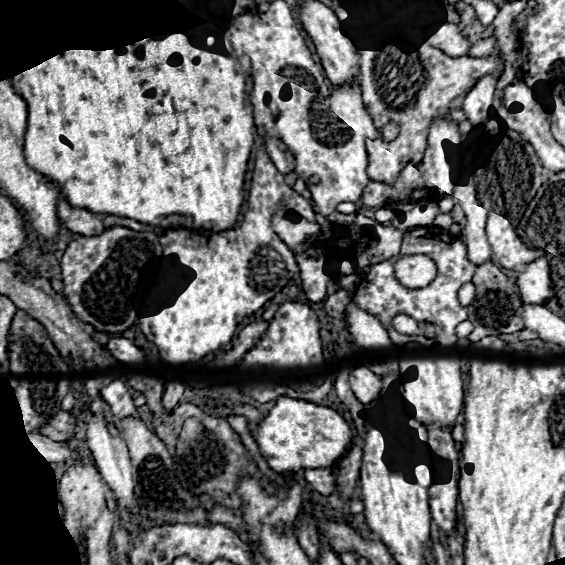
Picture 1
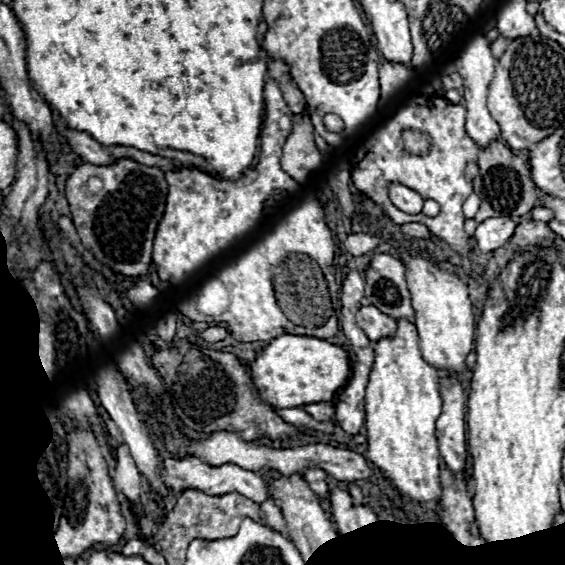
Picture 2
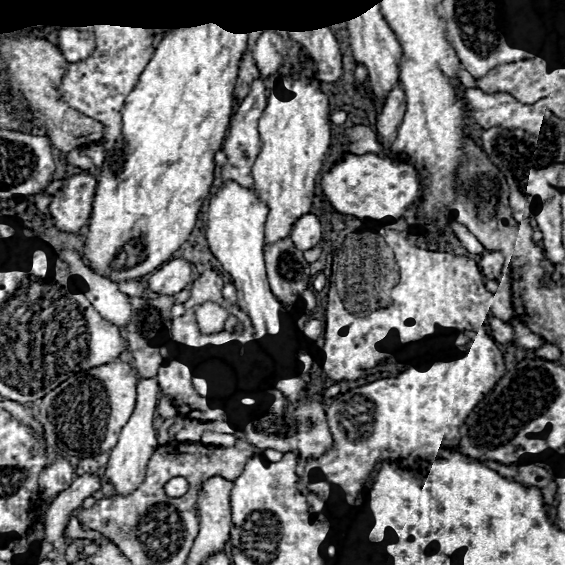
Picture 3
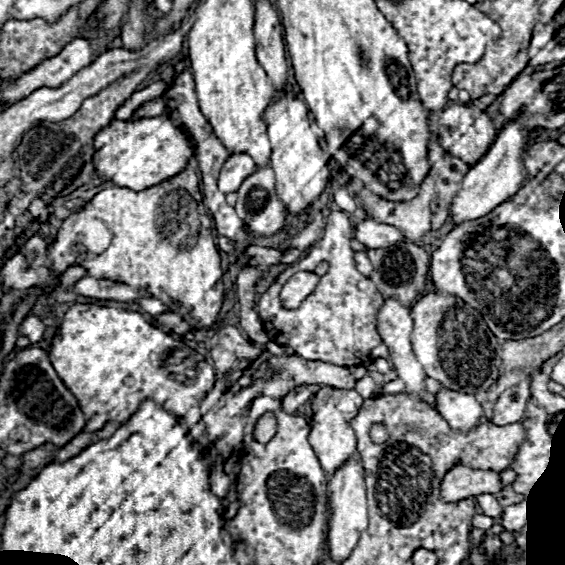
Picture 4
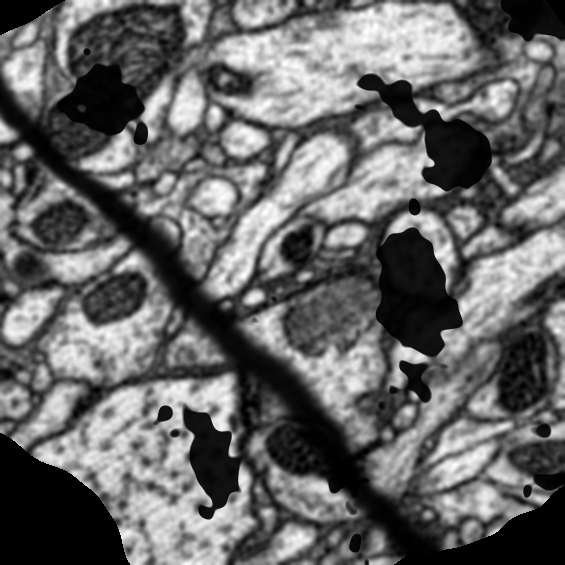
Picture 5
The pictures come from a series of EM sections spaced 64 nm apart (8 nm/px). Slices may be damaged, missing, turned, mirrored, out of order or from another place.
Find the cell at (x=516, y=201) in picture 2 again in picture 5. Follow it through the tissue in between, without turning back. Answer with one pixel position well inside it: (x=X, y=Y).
(x=167, y=153)

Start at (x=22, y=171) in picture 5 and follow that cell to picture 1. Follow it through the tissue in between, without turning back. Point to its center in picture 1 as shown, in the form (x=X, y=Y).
(x=485, y=46)

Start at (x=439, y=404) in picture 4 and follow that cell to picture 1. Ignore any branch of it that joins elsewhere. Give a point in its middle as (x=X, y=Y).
(x=477, y=101)

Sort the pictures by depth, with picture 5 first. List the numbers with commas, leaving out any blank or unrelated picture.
5, 3, 1, 2, 4

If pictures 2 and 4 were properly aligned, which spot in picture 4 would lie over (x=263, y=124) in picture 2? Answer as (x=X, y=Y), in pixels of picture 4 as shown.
(x=198, y=452)

